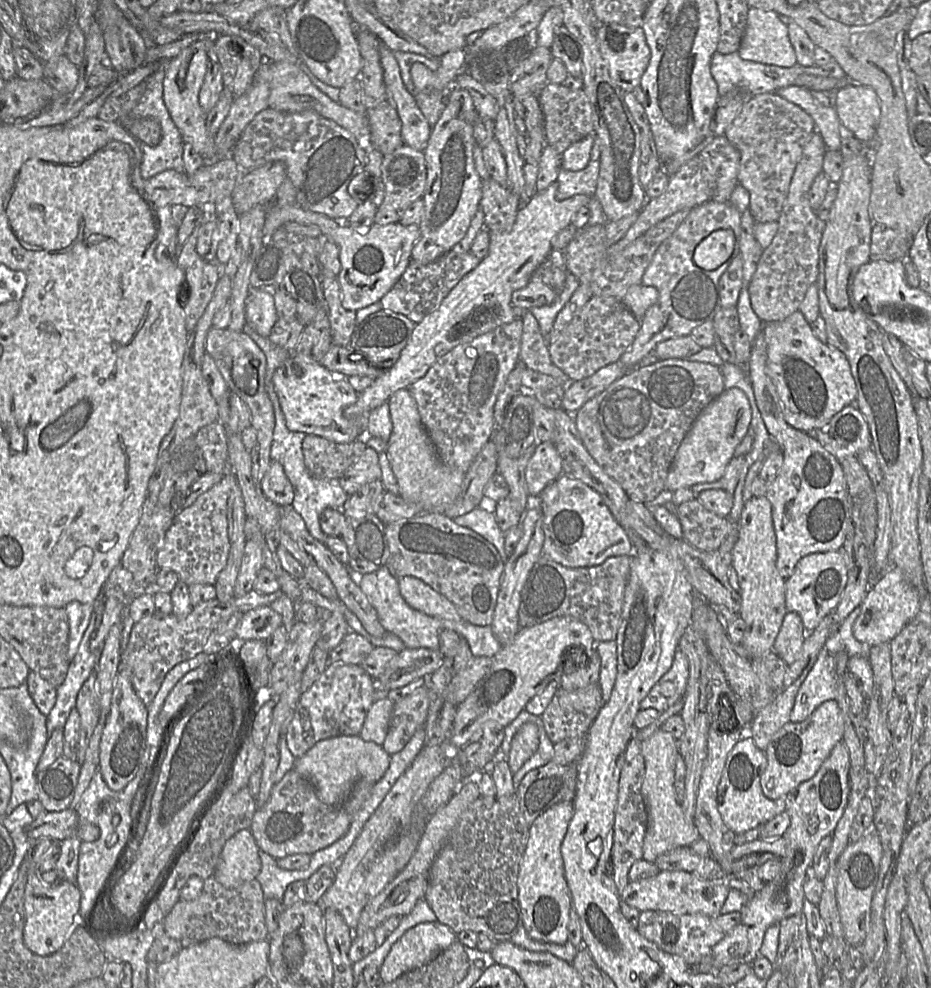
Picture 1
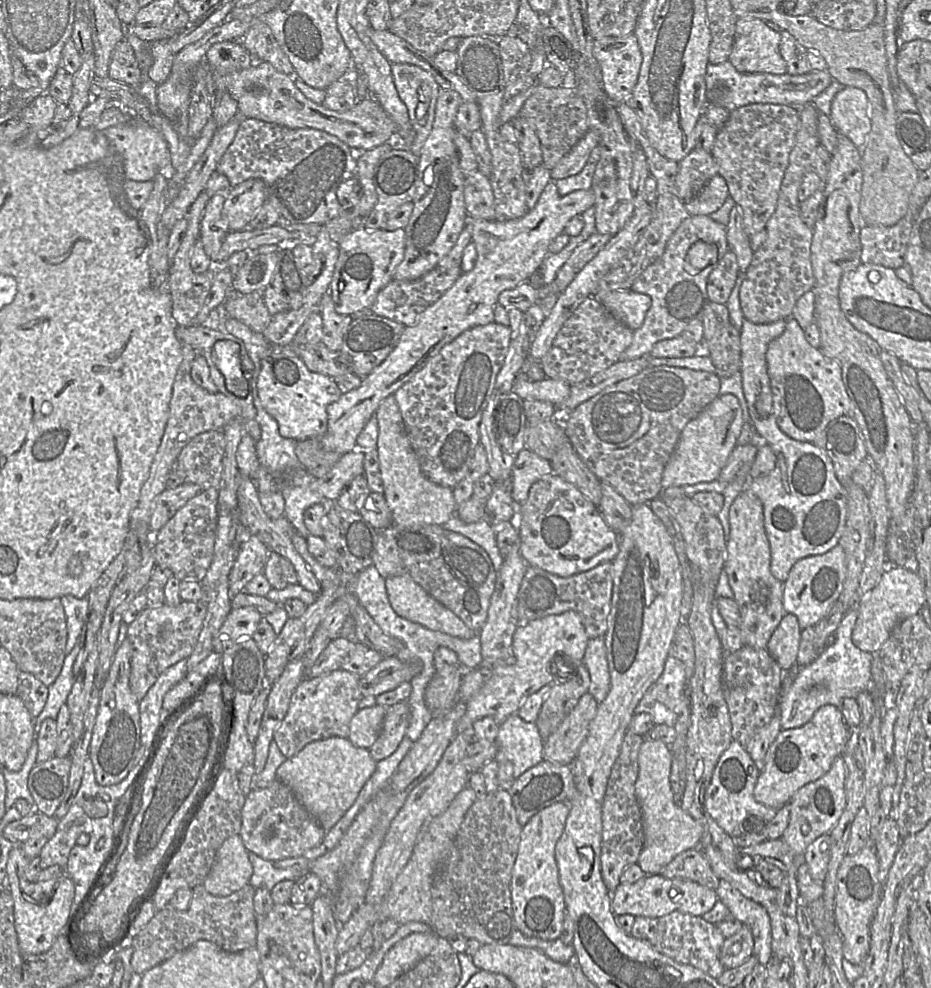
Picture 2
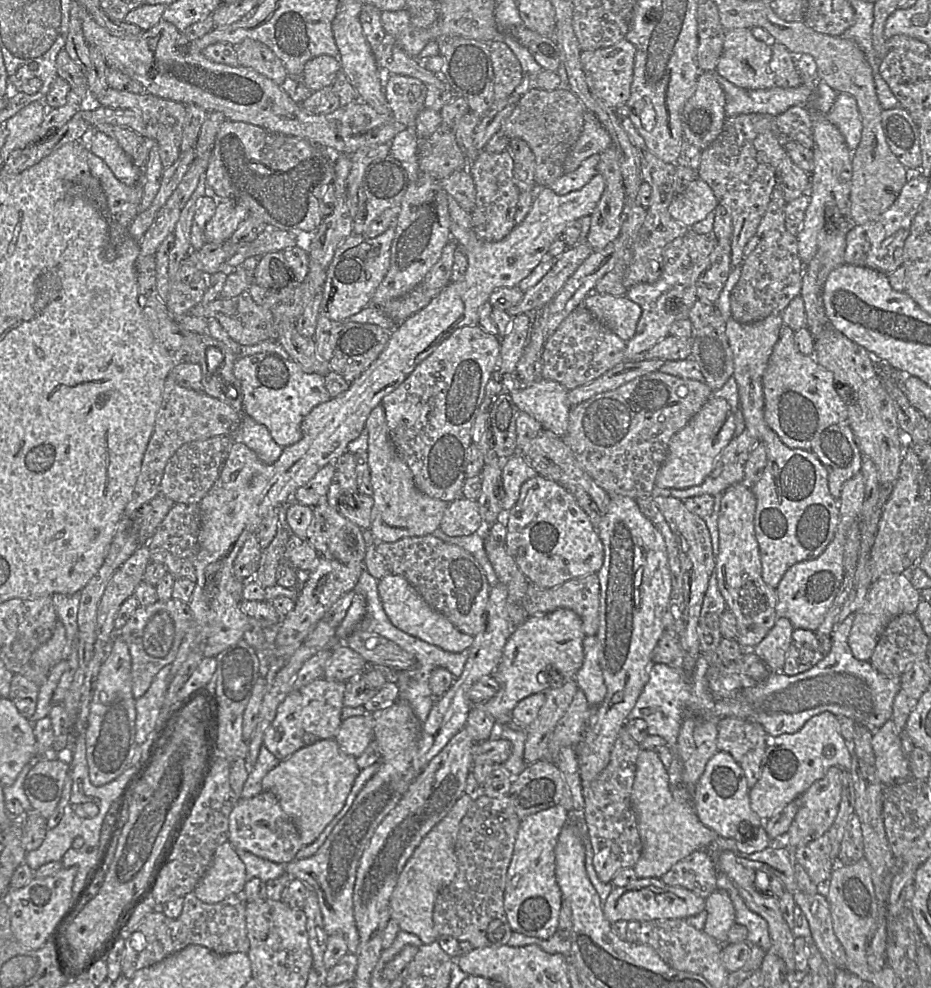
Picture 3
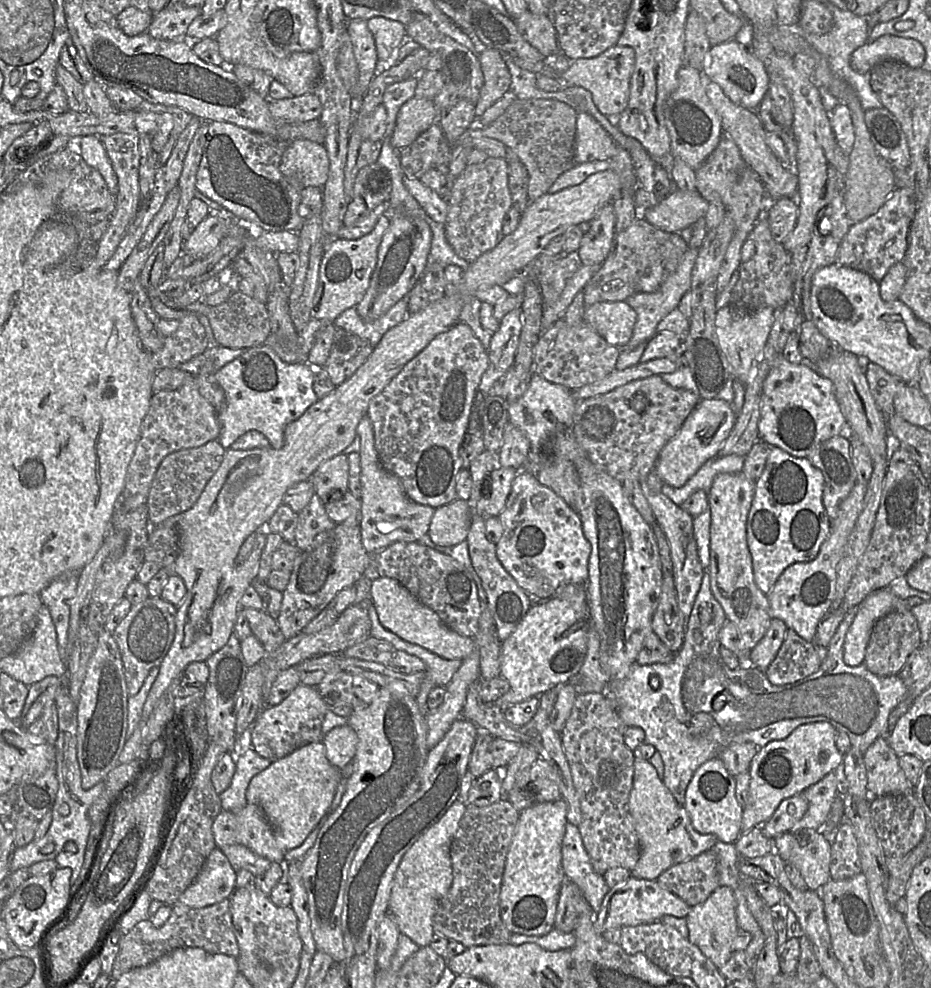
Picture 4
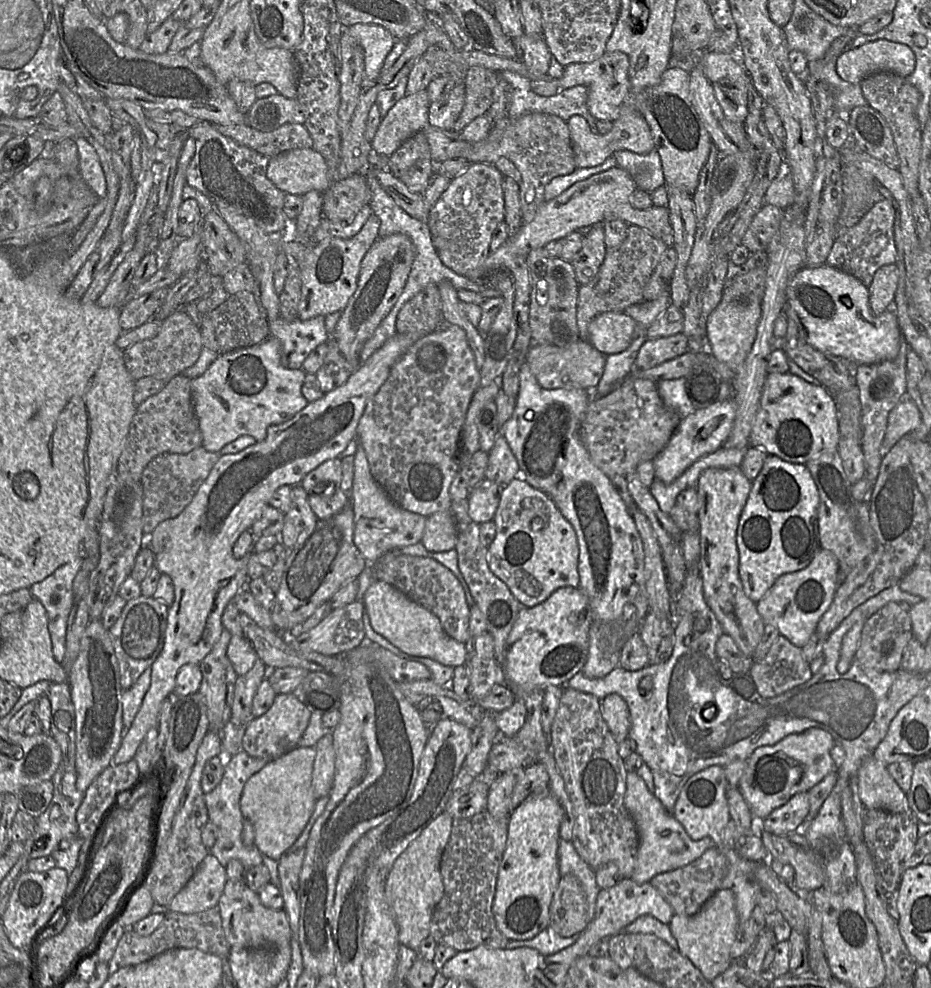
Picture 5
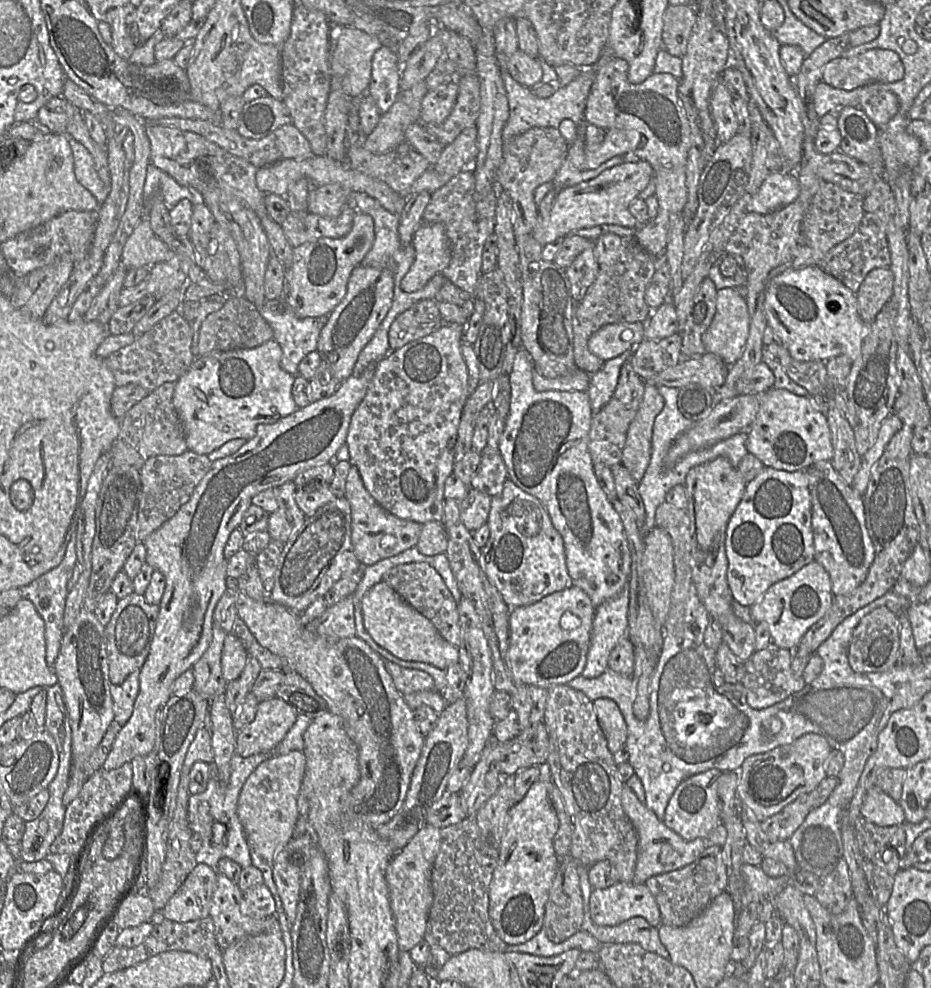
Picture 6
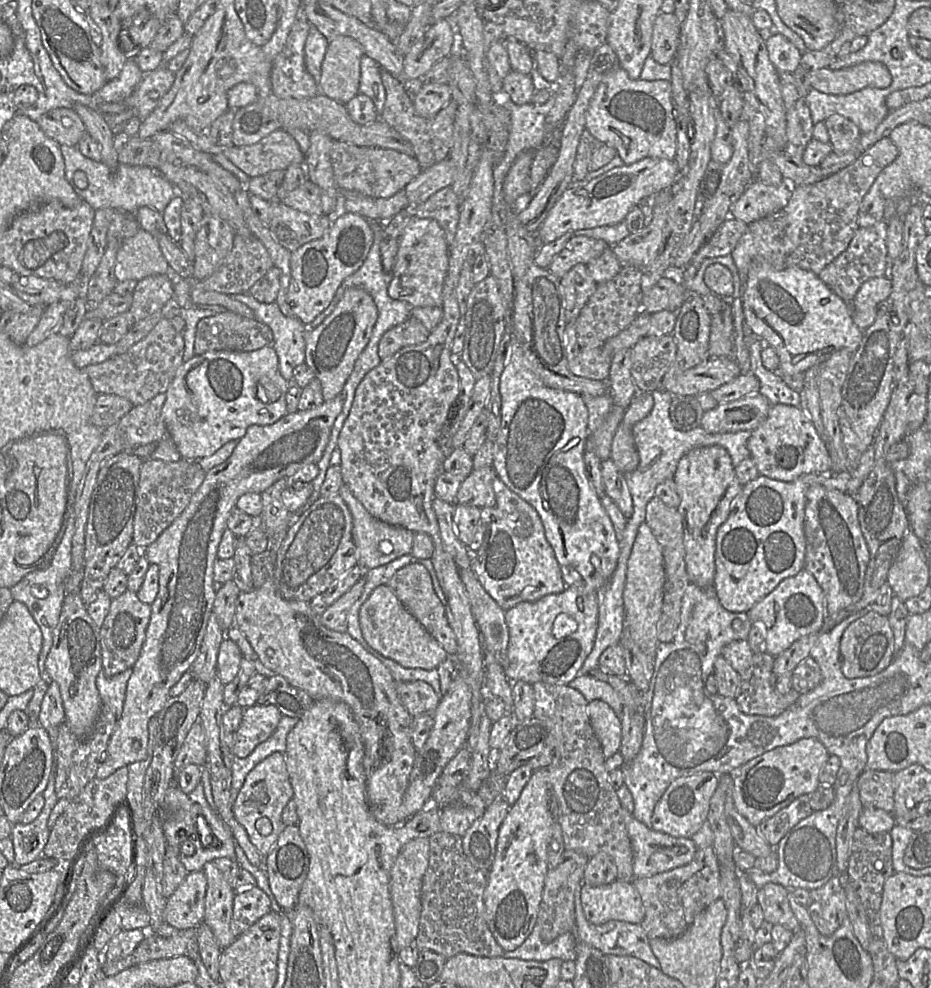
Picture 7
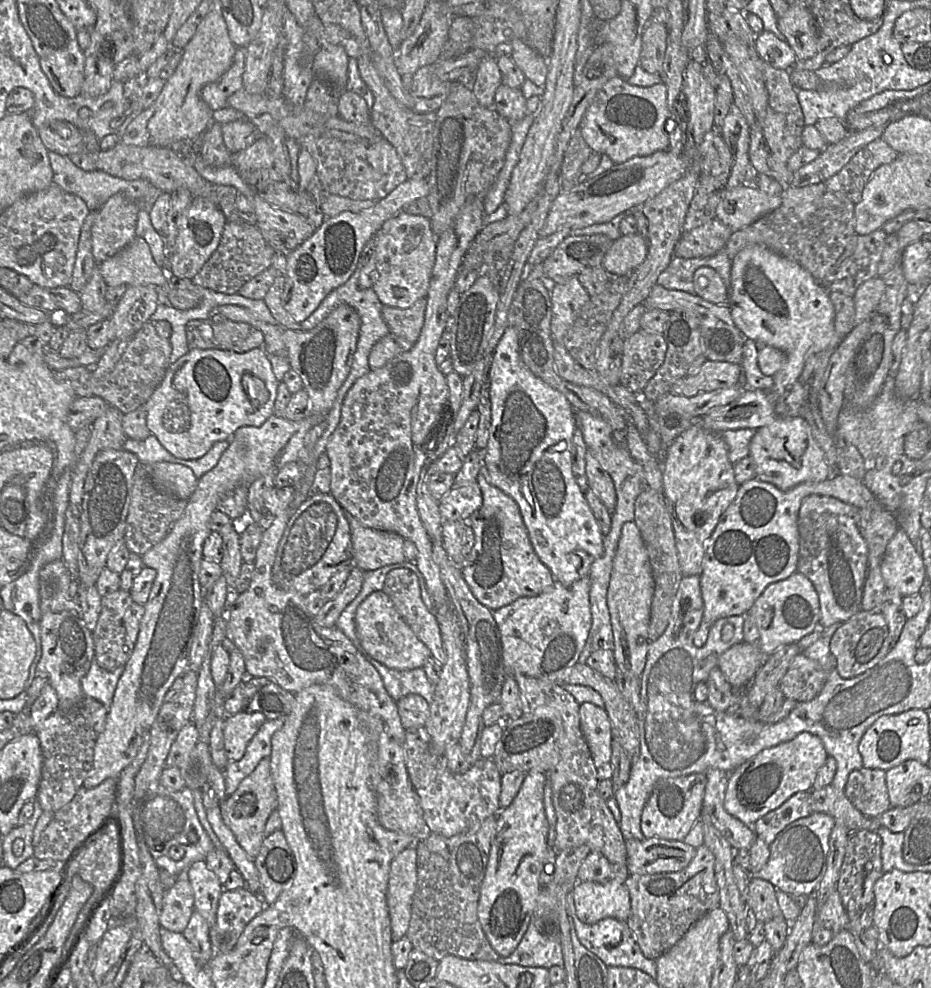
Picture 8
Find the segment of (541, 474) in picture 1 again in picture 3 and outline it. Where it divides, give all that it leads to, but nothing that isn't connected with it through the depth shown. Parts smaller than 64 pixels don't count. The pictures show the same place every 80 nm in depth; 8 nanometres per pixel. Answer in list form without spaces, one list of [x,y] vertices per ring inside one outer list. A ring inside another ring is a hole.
[[[514,454],[502,464],[502,485],[504,498],[502,499],[503,510],[509,511],[517,502],[520,489],[524,482],[537,475],[524,460],[522,454]]]

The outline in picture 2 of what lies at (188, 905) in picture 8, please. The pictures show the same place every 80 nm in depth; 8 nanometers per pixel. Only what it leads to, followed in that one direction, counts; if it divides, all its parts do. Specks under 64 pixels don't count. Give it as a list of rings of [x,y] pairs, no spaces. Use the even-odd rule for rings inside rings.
[[[239,834],[232,835],[219,847],[203,886],[211,895],[225,897],[249,883],[253,867]]]

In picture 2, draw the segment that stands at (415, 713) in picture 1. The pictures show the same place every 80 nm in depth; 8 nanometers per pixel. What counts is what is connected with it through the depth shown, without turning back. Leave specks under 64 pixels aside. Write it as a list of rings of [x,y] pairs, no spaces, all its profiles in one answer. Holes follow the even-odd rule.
[[[407,701],[399,702],[389,708],[379,736],[369,748],[371,757],[379,762],[393,754],[406,736],[410,722],[410,707]]]

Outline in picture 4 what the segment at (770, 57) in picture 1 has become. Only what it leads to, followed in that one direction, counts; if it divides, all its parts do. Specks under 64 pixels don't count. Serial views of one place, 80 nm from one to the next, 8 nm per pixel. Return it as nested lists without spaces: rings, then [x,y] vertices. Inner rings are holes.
[[[735,39],[712,47],[707,54],[701,71],[711,82],[717,83],[733,103],[743,108],[755,110],[769,91],[770,77],[764,64],[753,55],[748,46],[739,43]]]

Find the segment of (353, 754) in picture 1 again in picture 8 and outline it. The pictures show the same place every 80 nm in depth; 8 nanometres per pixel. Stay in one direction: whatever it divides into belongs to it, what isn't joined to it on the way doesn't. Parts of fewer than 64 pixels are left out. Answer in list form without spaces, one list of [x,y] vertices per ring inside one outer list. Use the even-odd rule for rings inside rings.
[[[269,757],[262,759],[253,772],[240,782],[236,791],[220,804],[224,823],[233,832],[239,845],[252,858],[260,851],[266,837],[264,830],[267,819],[276,808],[277,794],[271,775]]]

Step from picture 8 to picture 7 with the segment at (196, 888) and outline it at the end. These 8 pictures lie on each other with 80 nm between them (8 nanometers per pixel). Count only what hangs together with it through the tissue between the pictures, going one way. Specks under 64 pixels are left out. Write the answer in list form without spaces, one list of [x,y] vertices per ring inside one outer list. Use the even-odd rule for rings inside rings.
[[[211,862],[204,864],[201,870],[207,878],[203,922],[212,931],[217,943],[223,949],[237,938],[231,930],[236,891]]]

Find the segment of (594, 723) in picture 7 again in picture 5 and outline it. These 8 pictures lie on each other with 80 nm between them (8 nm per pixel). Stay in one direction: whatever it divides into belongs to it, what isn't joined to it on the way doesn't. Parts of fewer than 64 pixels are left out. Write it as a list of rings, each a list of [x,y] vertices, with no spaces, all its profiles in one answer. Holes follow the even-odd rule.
[[[608,695],[601,700],[601,714],[610,732],[618,743],[628,737],[630,728],[629,711],[626,702],[618,695]]]

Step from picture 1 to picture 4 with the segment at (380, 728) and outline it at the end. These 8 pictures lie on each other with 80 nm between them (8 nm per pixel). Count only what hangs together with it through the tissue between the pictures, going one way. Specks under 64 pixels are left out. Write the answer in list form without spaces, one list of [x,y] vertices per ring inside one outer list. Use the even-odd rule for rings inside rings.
[[[345,724],[326,733],[322,742],[327,759],[333,766],[343,770],[355,756],[358,736],[351,726]]]

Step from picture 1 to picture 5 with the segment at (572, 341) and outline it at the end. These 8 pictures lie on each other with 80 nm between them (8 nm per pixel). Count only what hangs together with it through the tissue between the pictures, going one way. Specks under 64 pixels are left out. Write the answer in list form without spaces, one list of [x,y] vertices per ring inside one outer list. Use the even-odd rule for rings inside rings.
[[[579,338],[564,347],[533,345],[527,355],[527,363],[538,384],[544,389],[563,388],[593,391],[602,377],[606,357],[593,347],[587,339]]]

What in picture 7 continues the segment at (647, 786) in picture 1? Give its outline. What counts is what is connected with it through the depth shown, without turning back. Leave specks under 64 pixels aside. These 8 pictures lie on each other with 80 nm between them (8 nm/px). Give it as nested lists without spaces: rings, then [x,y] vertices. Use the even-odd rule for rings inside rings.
[[[622,808],[628,835],[633,849],[633,873],[635,878],[649,877],[684,866],[692,861],[697,847],[691,838],[676,838],[658,832],[634,818],[632,812]]]

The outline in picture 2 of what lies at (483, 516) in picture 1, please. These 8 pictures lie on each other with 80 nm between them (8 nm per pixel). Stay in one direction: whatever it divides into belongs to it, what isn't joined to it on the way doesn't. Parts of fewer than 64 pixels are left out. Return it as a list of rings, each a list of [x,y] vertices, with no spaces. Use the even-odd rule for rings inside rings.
[[[452,516],[449,521],[443,524],[445,529],[460,533],[479,546],[489,555],[495,570],[500,570],[505,557],[497,546],[496,528],[486,519],[474,523],[466,523],[457,516]]]

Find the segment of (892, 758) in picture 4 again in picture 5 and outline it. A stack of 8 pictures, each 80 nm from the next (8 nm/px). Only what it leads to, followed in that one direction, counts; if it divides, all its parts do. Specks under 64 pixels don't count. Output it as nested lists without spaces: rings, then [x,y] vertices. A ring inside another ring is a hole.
[[[870,756],[858,771],[860,798],[866,809],[911,814],[906,792],[888,772],[888,766]]]

